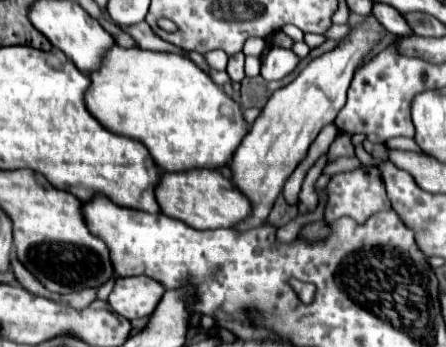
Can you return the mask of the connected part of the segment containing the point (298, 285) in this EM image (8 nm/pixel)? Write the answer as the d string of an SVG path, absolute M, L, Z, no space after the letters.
M290 281L290 285L302 297L302 301L312 301L312 297L314 297L314 285L302 283L302 281Z

